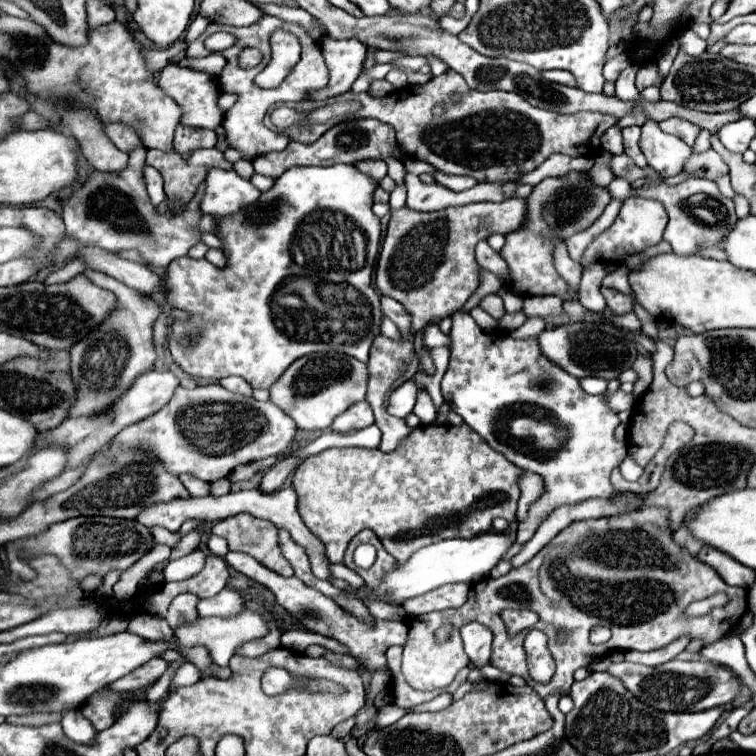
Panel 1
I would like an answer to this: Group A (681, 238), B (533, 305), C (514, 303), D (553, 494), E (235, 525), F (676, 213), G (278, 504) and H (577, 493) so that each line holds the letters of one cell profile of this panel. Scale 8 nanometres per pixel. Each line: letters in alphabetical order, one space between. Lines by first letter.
A F
B
C
D H
E
G

